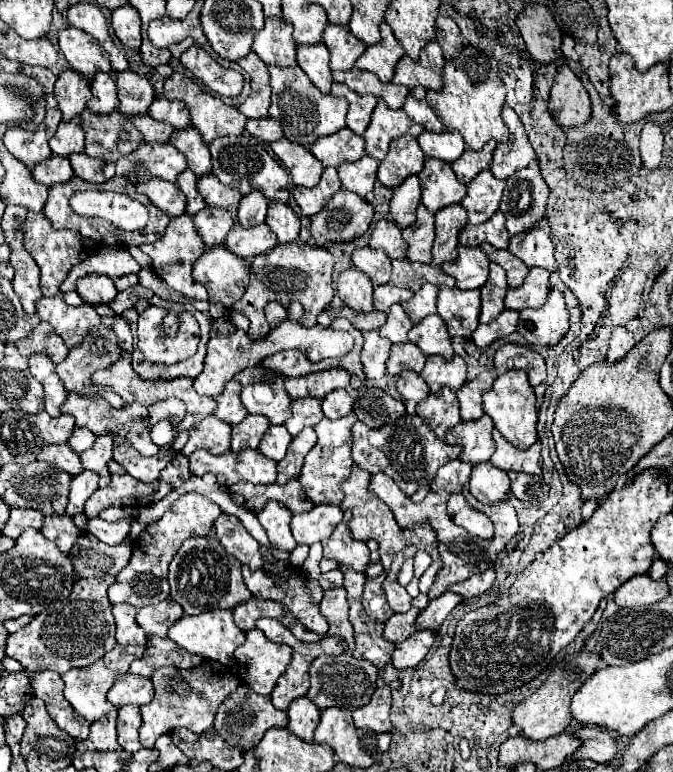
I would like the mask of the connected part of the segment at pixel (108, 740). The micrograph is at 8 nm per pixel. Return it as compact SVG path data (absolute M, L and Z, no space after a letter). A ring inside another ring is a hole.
M111 711L103 719L91 725L91 733L83 743L77 743L79 751L121 751L123 747L117 743L115 733L115 717L117 711Z

